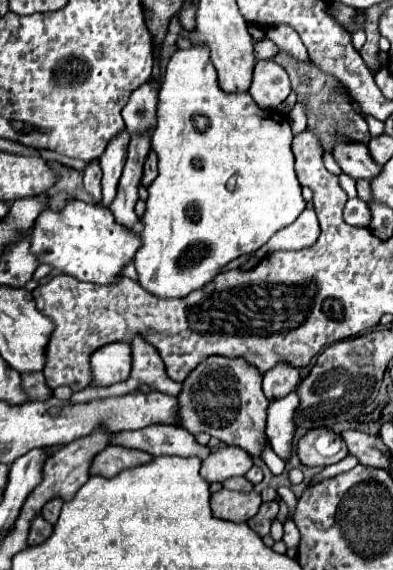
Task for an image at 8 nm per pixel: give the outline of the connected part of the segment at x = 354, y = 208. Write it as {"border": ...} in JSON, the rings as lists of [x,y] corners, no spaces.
{"border":[[[353,198],[345,204],[345,210],[343,210],[343,218],[347,224],[351,226],[361,226],[361,228],[367,228],[371,224],[371,210],[369,206],[361,200],[361,198]]]}

